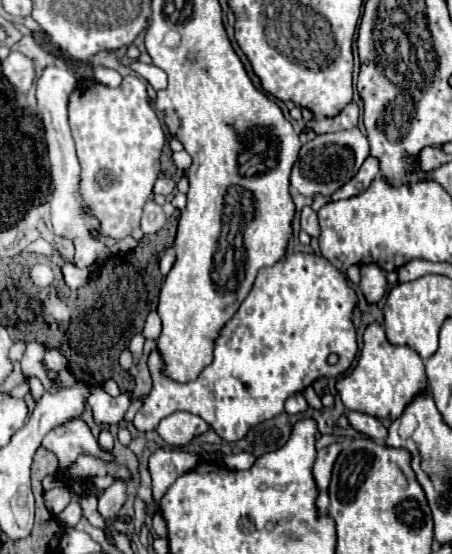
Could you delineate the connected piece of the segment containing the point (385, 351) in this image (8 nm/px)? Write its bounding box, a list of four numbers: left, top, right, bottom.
[336,324,428,420]

